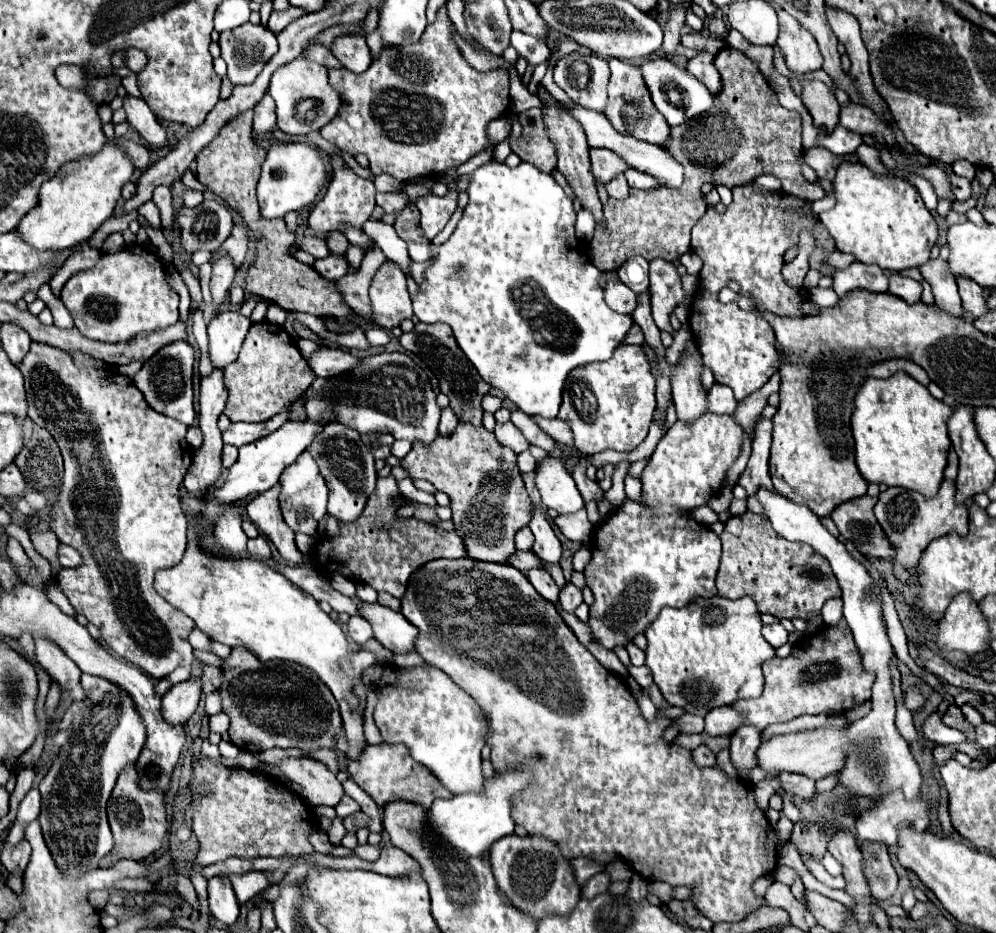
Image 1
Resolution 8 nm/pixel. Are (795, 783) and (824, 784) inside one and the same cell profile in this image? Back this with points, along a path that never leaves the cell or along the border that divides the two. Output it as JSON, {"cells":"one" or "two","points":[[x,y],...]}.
{"cells":"two","points":[[809,799],[812,798],[814,796],[814,793],[816,792],[817,779]]}

